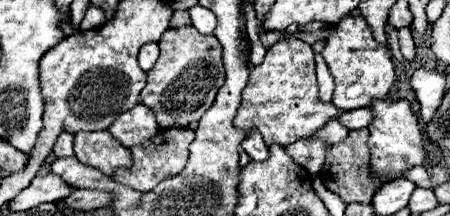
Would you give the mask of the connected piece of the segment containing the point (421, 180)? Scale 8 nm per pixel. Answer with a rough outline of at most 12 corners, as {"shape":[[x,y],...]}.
{"shape":[[424,167],[404,173],[418,187],[434,189]]}

